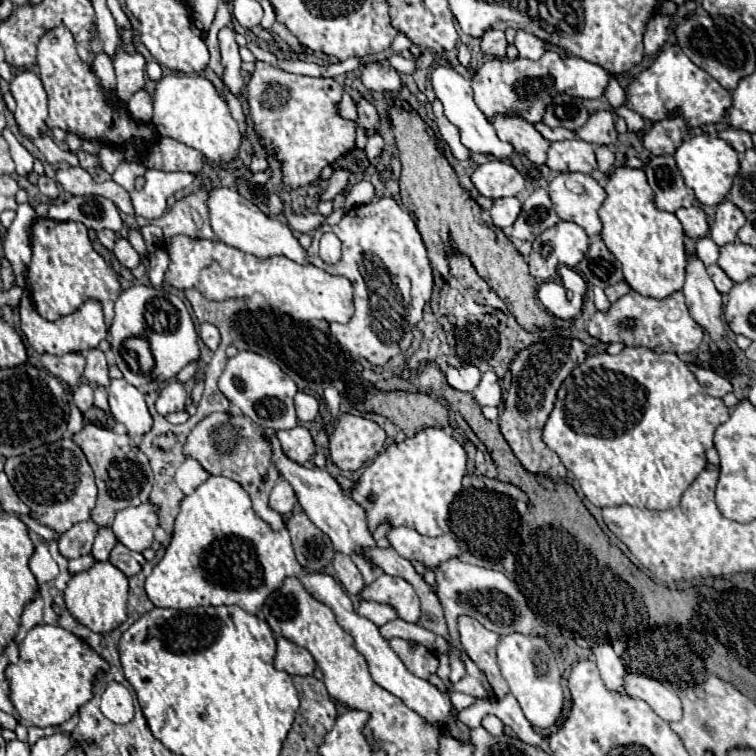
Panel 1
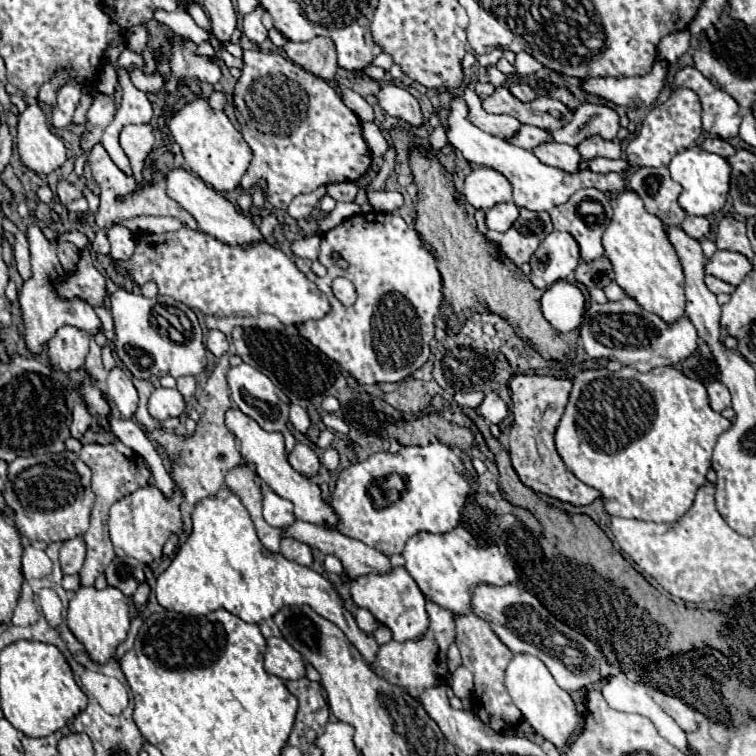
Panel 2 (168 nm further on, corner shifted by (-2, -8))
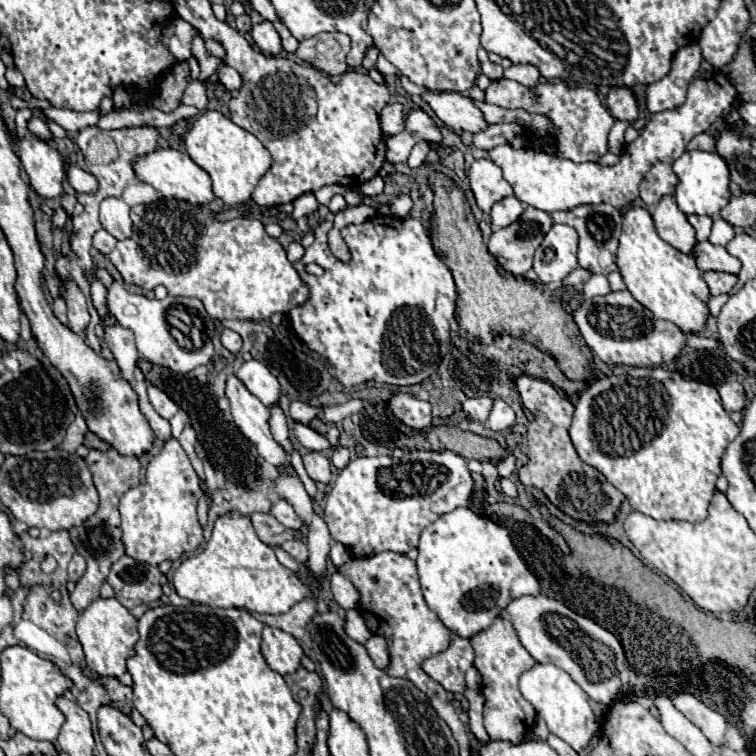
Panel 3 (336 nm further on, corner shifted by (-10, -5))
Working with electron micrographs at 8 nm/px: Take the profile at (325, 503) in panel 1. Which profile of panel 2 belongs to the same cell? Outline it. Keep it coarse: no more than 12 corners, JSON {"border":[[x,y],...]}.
{"border":[[241,410],[227,428],[257,476],[295,506],[297,520],[335,530],[321,488],[287,462],[283,436]]}

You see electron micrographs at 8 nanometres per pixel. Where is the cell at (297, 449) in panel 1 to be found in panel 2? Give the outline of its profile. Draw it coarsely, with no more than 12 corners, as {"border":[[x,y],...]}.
{"border":[[295,444],[287,460],[297,472],[315,476],[319,456],[307,444]]}

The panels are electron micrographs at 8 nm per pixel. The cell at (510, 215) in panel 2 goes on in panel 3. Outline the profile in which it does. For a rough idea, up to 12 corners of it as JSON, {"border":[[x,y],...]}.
{"border":[[515,195],[497,201],[491,209],[495,227],[507,227],[523,213]]}

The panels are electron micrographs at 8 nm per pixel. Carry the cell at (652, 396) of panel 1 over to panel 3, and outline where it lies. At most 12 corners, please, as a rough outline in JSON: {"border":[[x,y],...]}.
{"border":[[633,367],[569,435],[653,519],[707,517],[739,425],[715,387]]}

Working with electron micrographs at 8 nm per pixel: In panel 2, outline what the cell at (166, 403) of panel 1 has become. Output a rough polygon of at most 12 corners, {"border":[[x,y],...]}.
{"border":[[157,388],[149,414],[157,422],[185,414],[177,388]]}

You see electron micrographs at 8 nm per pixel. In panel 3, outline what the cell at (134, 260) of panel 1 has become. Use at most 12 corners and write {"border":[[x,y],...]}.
{"border":[[107,197],[99,221],[115,239],[131,237],[129,205]]}

